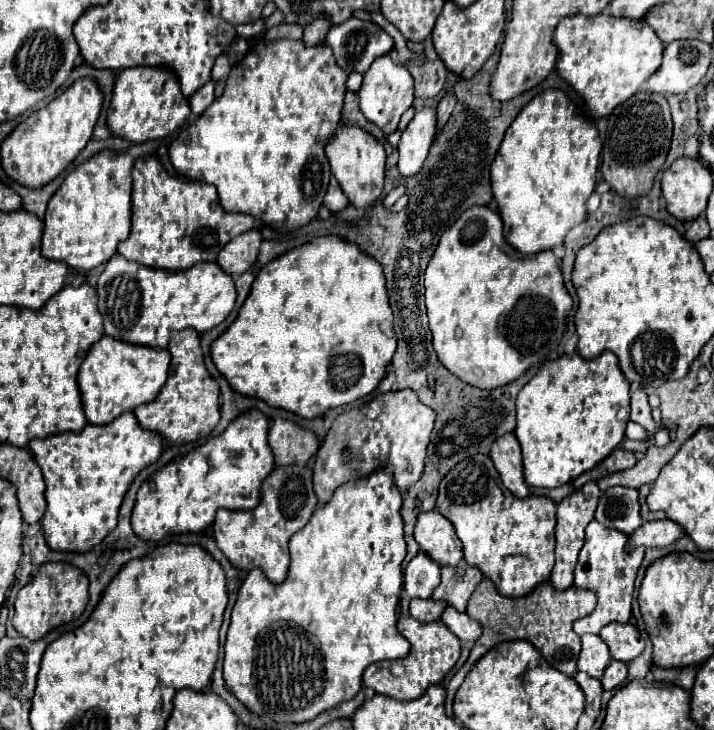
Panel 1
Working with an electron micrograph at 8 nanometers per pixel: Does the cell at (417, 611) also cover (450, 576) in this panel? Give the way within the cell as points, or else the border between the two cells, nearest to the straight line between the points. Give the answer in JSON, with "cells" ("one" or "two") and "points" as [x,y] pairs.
{"cells":"two","points":[[432,598],[436,600],[446,601],[448,605]]}

